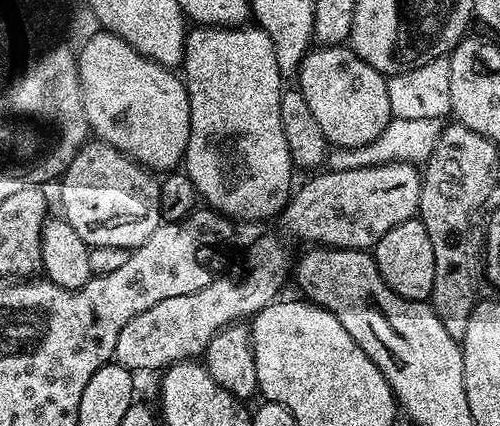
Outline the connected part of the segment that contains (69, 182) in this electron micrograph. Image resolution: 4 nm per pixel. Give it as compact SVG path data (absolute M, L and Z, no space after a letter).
M88 141L80 147L61 176L59 199L63 202L62 218L67 220L88 247L126 247L134 249L149 241L149 233L160 225L159 179L134 159L102 141Z

